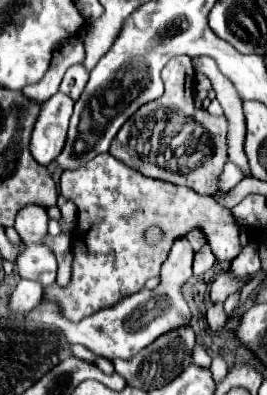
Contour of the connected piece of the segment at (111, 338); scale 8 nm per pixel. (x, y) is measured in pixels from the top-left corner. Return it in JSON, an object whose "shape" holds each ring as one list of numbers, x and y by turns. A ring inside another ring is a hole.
{"shape":[[178,238,174,242,174,246,170,248,170,254,168,254,166,262,162,264,161,281,158,288,154,288,154,290,144,288,144,290,120,300,116,306,104,308,98,314,94,314,90,318,84,318,78,324,68,322,64,316,58,314,58,306,48,304,48,302,40,302,34,310,30,310,28,318,36,320,36,322,58,326,66,334,68,342,84,344,88,350,92,350,94,354,98,354,106,360,116,360,116,358,128,360,134,354,138,354,142,348,152,344,156,338,160,338,162,334,190,324,192,314,190,314,188,304,182,300,181,287,193,276,192,262,194,254,190,242,186,238]]}

